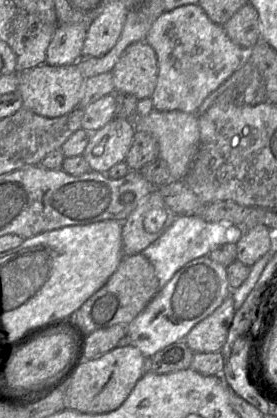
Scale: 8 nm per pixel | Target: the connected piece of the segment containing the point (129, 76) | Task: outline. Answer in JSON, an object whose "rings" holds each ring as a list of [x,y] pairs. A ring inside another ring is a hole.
{"rings":[[[145,40],[129,45],[112,71],[115,94],[130,94],[138,100],[151,98],[157,84],[158,60]]]}

